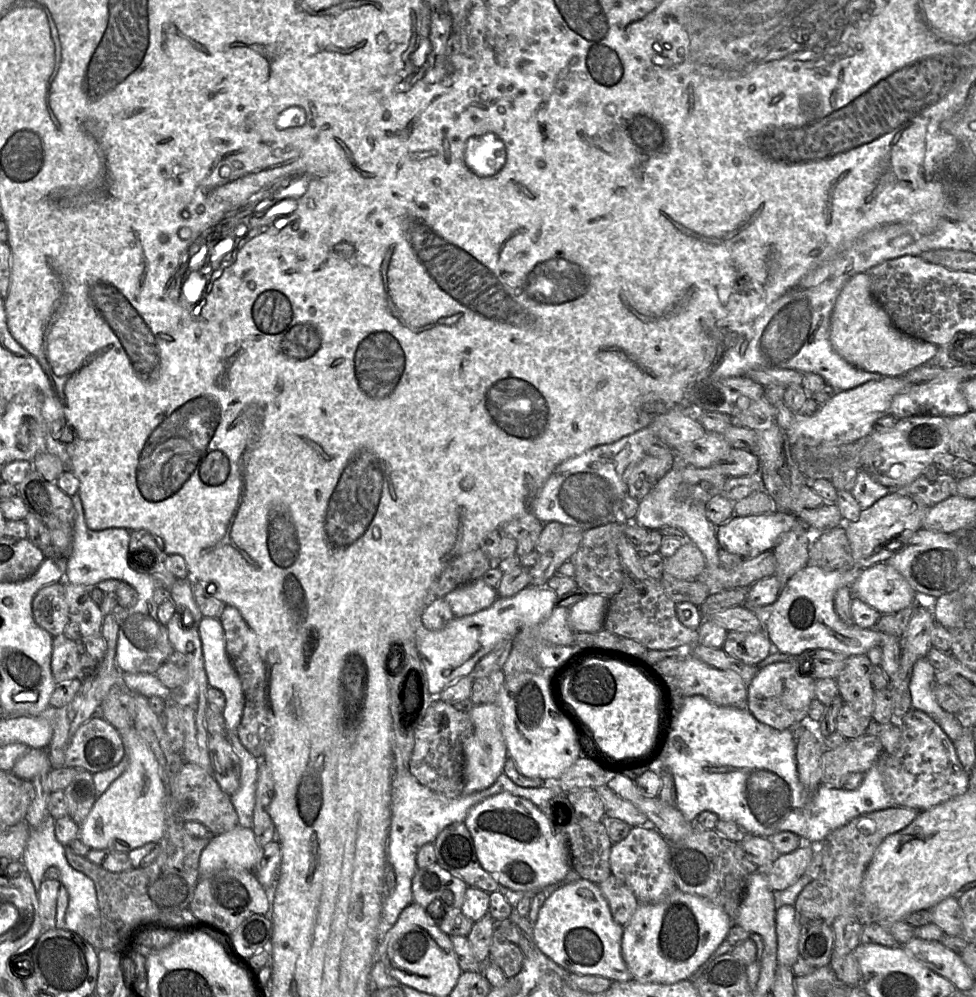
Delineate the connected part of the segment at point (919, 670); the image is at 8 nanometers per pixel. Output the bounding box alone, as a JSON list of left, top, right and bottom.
[909,657,945,722]

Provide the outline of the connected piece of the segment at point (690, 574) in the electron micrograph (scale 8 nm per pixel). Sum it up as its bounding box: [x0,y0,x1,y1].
[664,541,705,581]

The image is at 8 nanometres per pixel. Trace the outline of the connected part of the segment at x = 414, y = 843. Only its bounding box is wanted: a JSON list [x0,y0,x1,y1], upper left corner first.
[382,768,561,925]

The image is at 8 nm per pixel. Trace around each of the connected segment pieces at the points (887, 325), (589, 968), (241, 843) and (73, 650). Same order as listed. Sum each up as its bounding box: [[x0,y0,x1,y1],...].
[[829,273,938,377],[533,878,632,981],[199,825,264,878],[51,634,80,684]]

